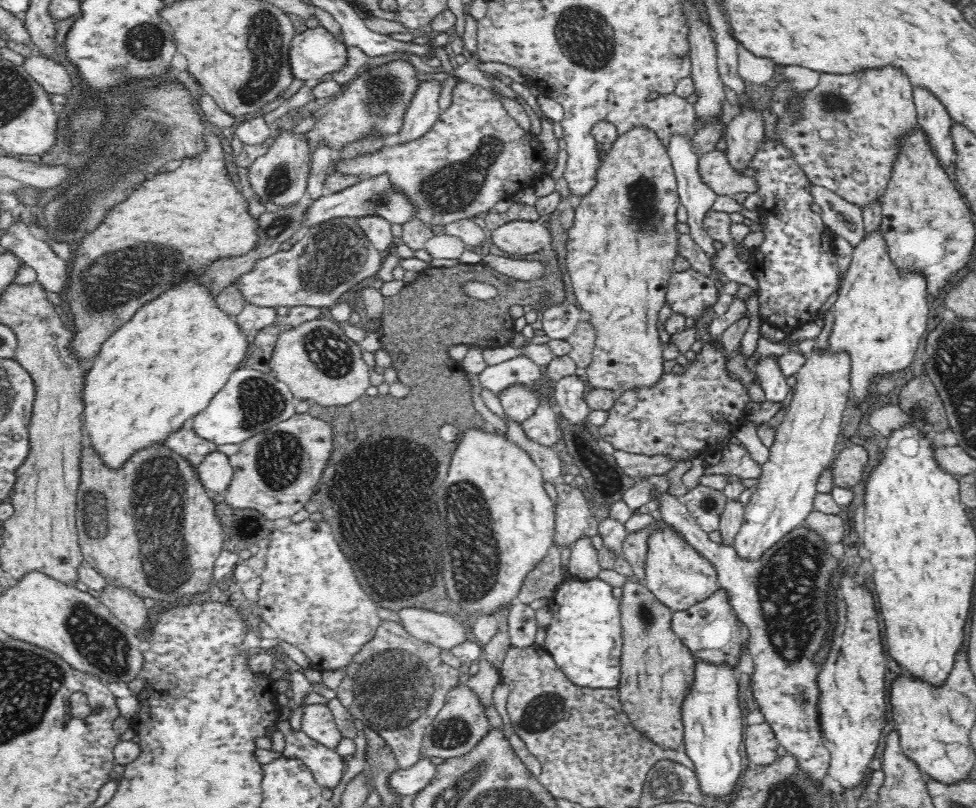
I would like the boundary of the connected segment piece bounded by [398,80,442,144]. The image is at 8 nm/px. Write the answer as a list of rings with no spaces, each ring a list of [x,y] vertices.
[[[426,80],[419,84],[418,91],[408,106],[402,130],[398,134],[400,135],[399,144],[422,138],[426,132],[431,130],[432,125],[436,124],[440,116],[438,99],[441,84],[438,80]]]

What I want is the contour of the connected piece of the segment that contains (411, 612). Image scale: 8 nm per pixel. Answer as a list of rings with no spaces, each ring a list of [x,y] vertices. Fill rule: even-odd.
[[[402,608],[397,611],[400,624],[408,635],[422,642],[433,644],[441,650],[450,650],[467,641],[466,633],[470,626],[458,624],[448,614],[423,608]]]

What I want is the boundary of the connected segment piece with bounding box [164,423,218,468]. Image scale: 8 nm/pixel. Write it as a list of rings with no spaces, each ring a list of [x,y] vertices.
[[[189,423],[182,425],[178,430],[168,435],[164,445],[184,457],[194,468],[204,460],[207,454],[218,448],[218,445],[198,437]]]

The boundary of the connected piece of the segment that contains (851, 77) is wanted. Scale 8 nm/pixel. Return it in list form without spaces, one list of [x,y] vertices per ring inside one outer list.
[[[886,66],[886,68],[872,68],[872,70],[866,70],[866,72],[856,72],[856,74],[848,74],[848,76],[846,74],[822,73],[820,75],[820,82],[816,88],[808,92],[799,92],[799,104],[795,105],[792,109],[788,108],[784,114],[780,114],[775,130],[778,127],[784,128],[786,133],[777,142],[780,142],[789,150],[794,160],[800,165],[800,169],[806,173],[810,184],[826,187],[828,190],[834,191],[840,197],[846,199],[847,202],[856,204],[863,210],[882,198],[890,180],[892,167],[895,164],[897,154],[902,149],[900,147],[902,138],[908,138],[916,130],[915,128],[918,127],[913,86],[909,82],[908,76],[902,74],[902,70],[894,70],[890,66]]]

